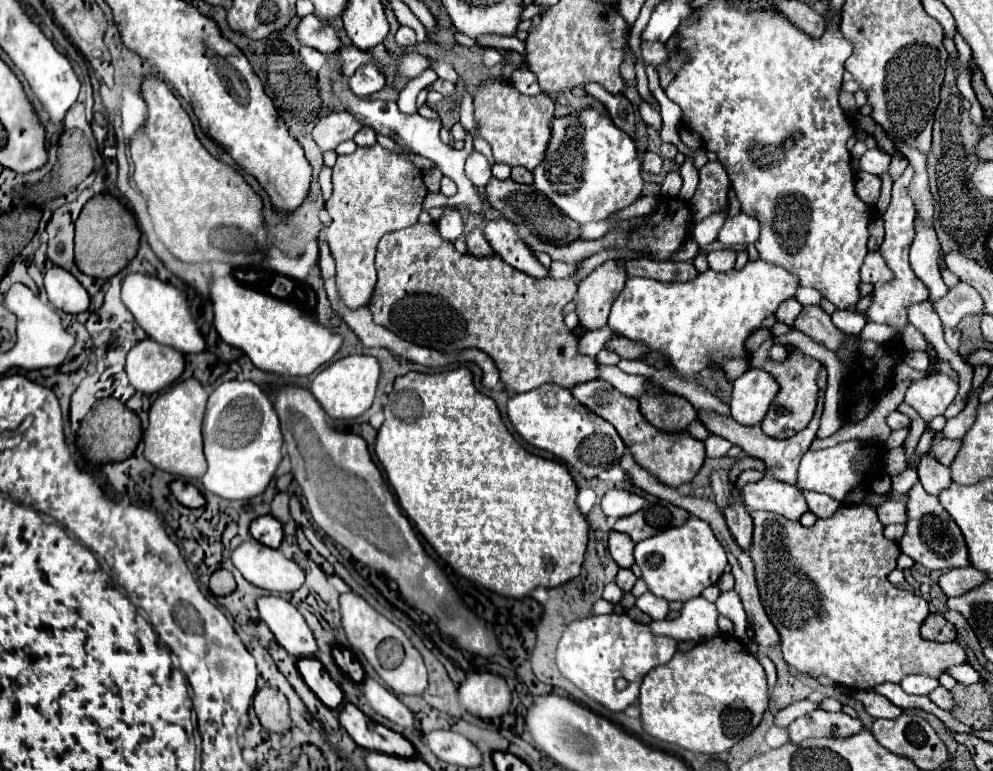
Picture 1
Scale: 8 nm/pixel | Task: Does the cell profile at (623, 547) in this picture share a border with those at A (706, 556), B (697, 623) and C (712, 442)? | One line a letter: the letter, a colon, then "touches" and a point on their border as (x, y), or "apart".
A: touches (633, 554)
B: apart
C: apart

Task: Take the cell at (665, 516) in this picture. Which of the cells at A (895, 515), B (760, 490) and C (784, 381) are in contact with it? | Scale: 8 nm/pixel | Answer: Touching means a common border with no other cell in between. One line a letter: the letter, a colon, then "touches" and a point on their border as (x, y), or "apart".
A: apart
B: apart
C: apart

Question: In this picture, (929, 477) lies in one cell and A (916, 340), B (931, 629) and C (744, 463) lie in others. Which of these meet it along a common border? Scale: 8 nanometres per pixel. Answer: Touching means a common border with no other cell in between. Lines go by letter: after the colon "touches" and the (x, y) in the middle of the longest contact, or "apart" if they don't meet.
A: apart
B: apart
C: apart

